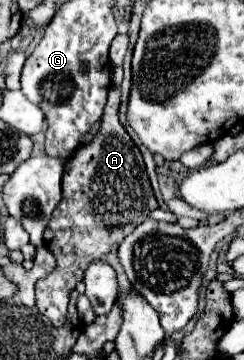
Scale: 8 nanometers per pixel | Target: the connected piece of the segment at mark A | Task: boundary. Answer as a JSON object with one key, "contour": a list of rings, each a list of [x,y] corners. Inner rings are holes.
{"contour":[[[112,88],[98,134],[90,144],[78,148],[66,164],[66,174],[62,178],[62,200],[44,232],[44,244],[56,256],[58,266],[52,274],[37,282],[35,301],[39,314],[45,316],[55,328],[65,323],[72,284],[78,284],[84,278],[84,272],[92,260],[108,262],[118,274],[122,296],[132,294],[132,284],[126,278],[116,252],[122,240],[132,234],[132,230],[142,224],[152,210],[158,208],[142,154],[118,120],[118,104],[120,88]]]}

